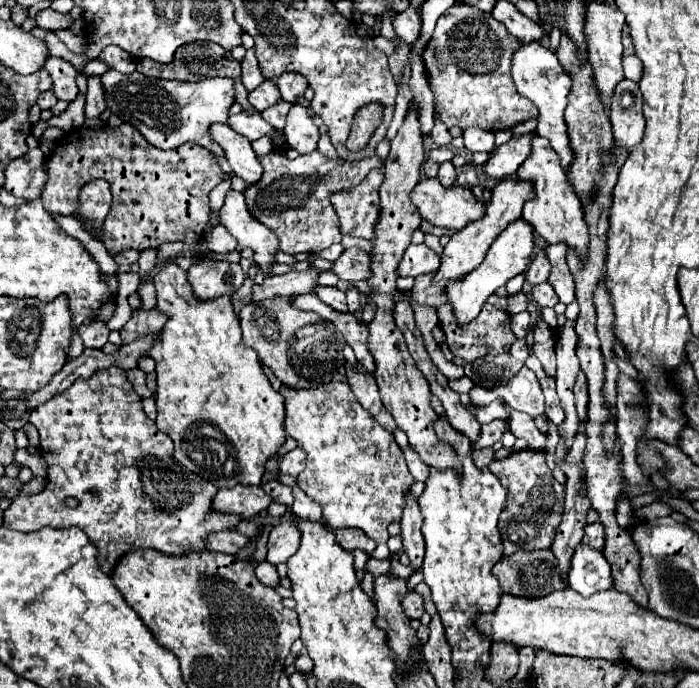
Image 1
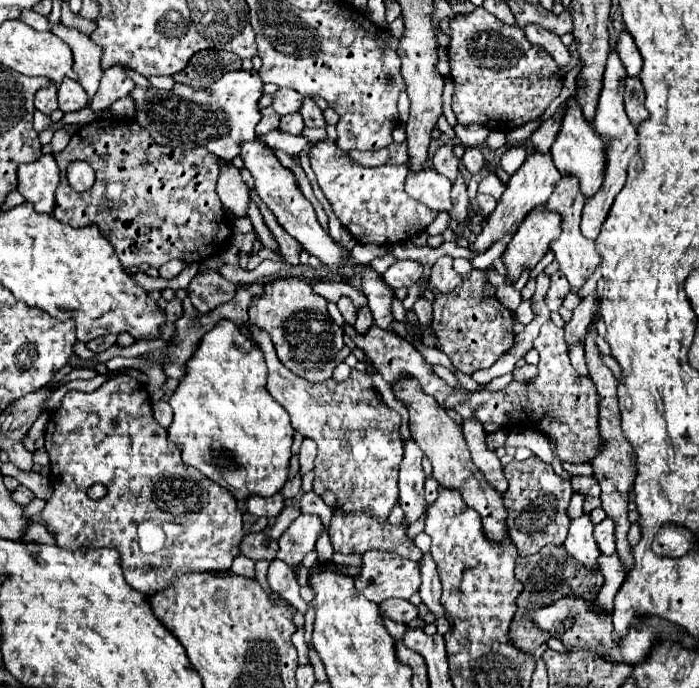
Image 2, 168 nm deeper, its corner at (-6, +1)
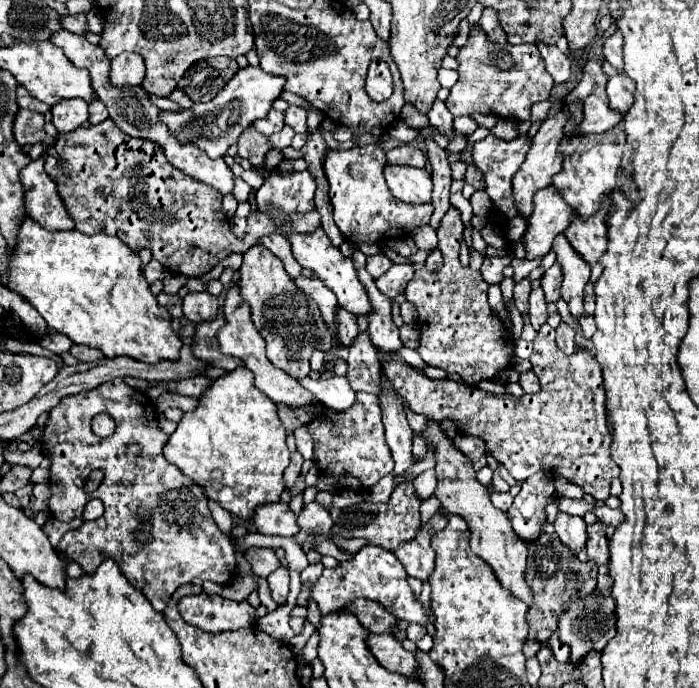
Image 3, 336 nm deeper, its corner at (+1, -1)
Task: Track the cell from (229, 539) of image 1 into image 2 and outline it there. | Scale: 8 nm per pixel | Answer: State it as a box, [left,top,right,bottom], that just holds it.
[239,533,277,561]

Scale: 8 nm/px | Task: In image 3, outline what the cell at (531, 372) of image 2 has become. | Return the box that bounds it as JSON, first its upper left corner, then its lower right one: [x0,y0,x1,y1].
[520,371,540,393]

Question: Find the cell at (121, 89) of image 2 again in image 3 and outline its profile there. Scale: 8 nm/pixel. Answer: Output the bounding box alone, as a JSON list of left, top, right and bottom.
[110,53,144,87]

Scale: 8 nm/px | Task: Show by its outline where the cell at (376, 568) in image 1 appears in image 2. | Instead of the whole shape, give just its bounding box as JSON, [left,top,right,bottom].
[355,549,419,603]

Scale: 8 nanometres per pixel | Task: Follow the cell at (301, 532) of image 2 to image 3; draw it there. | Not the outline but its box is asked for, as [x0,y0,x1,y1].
[294,501,332,545]

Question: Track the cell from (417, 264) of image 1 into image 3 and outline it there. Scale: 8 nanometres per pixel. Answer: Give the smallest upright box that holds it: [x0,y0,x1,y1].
[376,265,414,299]

